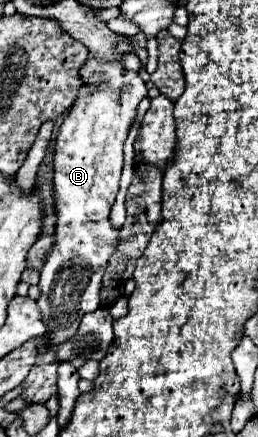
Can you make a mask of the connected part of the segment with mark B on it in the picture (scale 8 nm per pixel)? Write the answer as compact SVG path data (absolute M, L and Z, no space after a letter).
M121 36L117 42L117 56L109 60L101 58L89 58L85 66L81 66L81 88L77 94L77 100L69 114L65 116L63 126L59 128L59 136L55 140L55 210L57 210L57 230L55 230L55 246L47 256L45 266L41 268L41 298L37 300L39 310L43 314L43 322L47 324L49 332L45 338L49 338L49 348L41 360L31 368L27 380L23 382L25 392L21 398L29 402L47 402L51 396L57 394L57 362L55 362L55 352L53 348L61 342L67 342L69 338L75 336L81 318L89 312L95 312L99 308L99 290L101 290L101 278L105 272L105 266L111 258L111 254L117 248L117 234L111 226L109 220L109 210L115 202L115 196L119 192L119 178L123 170L123 144L129 134L129 128L135 120L137 106L139 102L147 96L147 86L139 72L129 72L125 70L121 58L125 54L131 54L135 48L131 46L127 36Z

